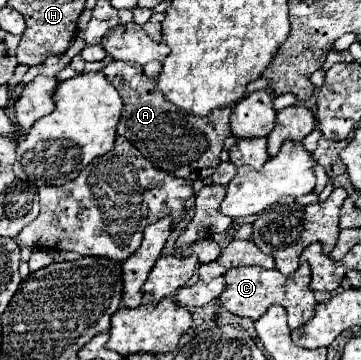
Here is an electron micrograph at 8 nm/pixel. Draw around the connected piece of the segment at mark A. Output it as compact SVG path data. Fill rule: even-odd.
M110 62L102 70L108 80L116 86L124 100L122 118L118 124L118 134L130 140L146 160L168 174L188 178L188 180L204 180L214 174L214 168L220 164L220 152L224 148L224 140L230 136L230 108L216 108L208 116L192 116L180 112L172 102L164 100L164 94L156 88L156 78L148 78L140 64L132 62Z

